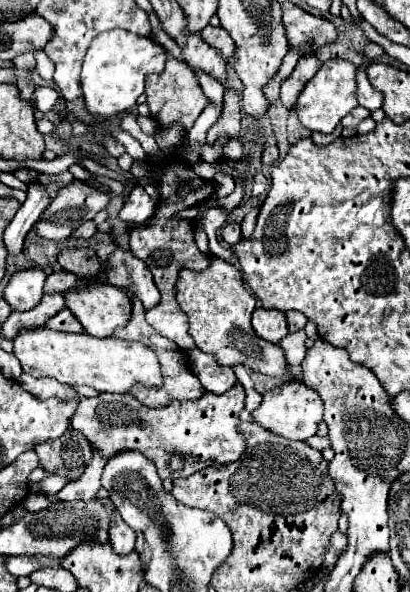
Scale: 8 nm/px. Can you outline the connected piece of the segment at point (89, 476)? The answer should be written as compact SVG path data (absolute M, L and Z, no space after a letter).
M92 449L92 459L86 465L80 479L64 485L56 493L56 497L60 501L80 501L80 499L82 501L96 501L96 491L100 489L100 475L102 475L104 465L106 465L104 457L96 449Z

